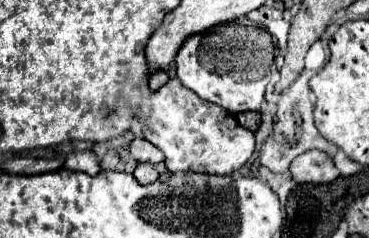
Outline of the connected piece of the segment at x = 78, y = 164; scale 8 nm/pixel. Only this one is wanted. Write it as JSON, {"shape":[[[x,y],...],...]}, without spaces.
{"shape":[[[71,152],[71,154],[65,158],[63,168],[87,172],[89,176],[95,176],[95,174],[101,170],[95,152]]]}

